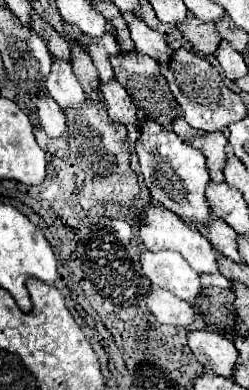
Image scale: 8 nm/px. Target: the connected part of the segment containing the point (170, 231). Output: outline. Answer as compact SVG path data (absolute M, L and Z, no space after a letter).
M150 204L146 208L146 212L142 214L144 224L140 224L140 238L144 242L144 246L152 252L158 250L176 250L180 252L186 262L192 266L192 270L196 270L198 274L216 274L218 272L218 260L216 260L216 250L212 248L212 244L198 232L196 226L190 226L186 222L182 222L174 212L158 206L158 204Z

